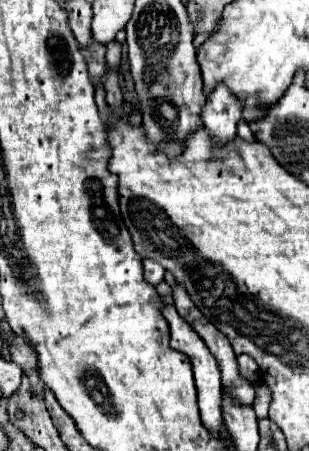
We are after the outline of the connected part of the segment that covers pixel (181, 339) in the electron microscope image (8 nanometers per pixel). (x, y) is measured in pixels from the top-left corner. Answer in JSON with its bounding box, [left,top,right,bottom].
[162,306,222,434]

